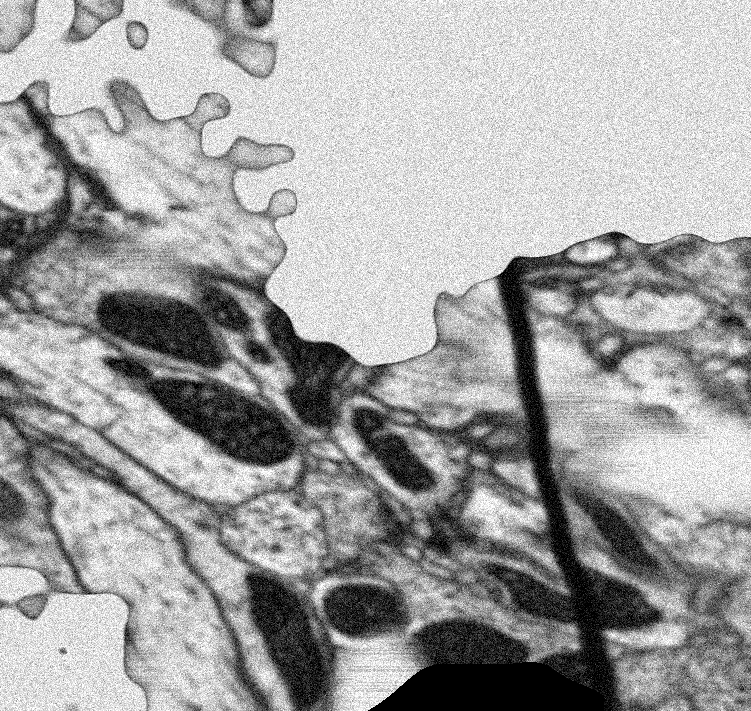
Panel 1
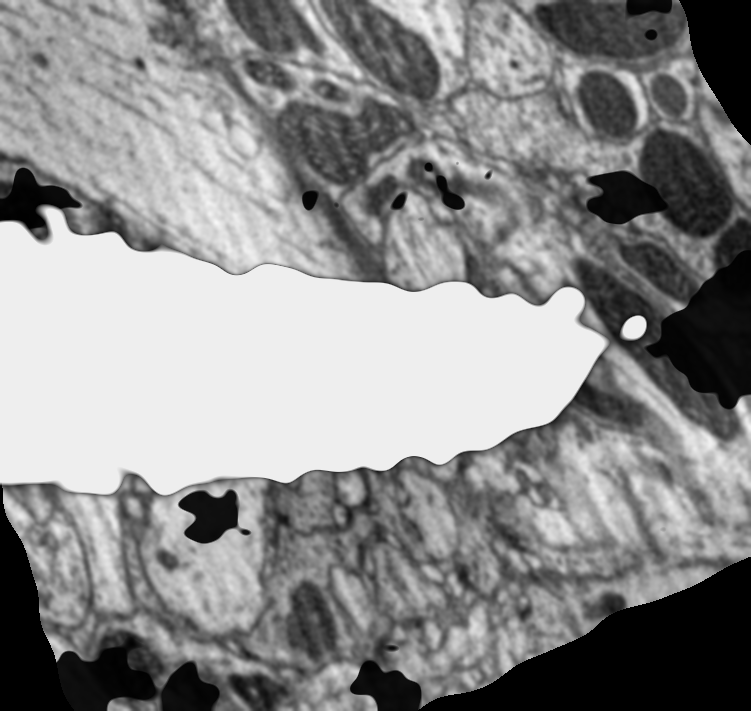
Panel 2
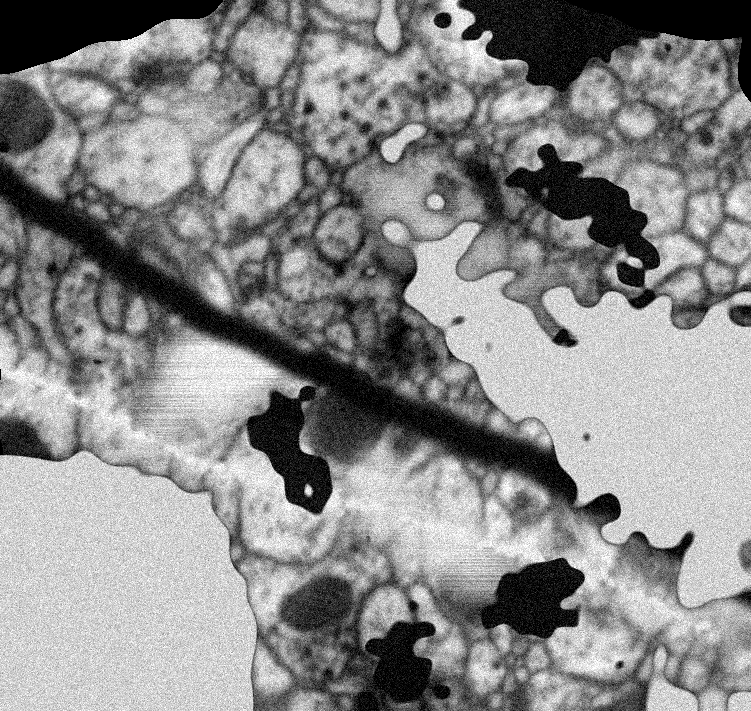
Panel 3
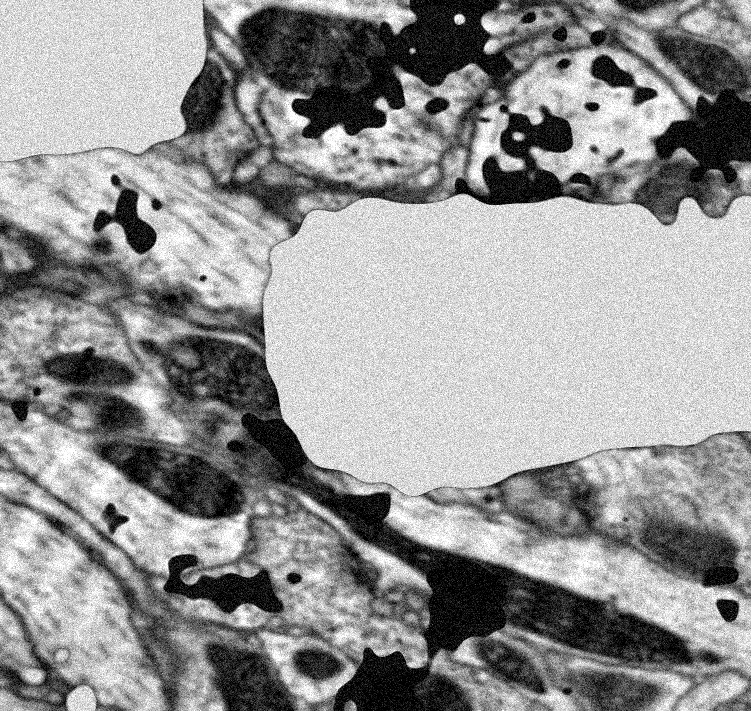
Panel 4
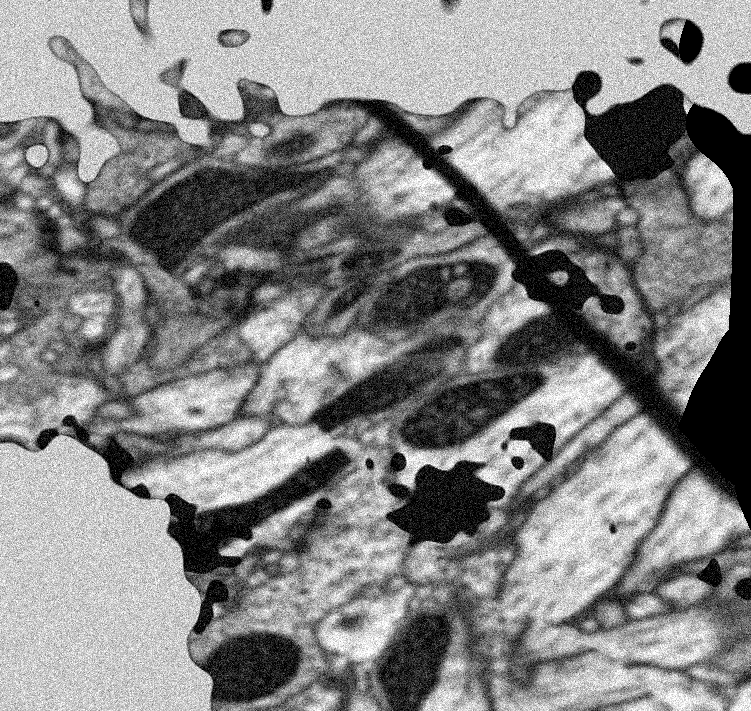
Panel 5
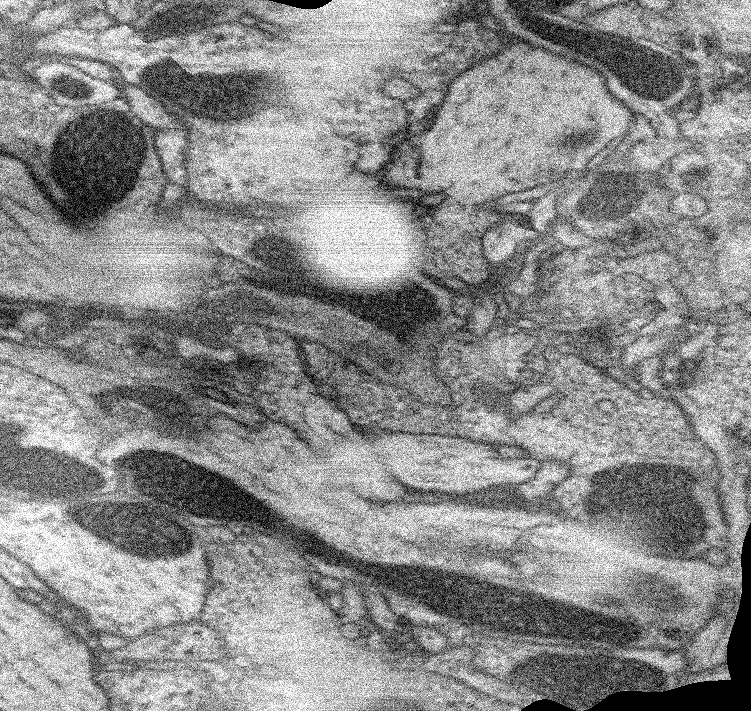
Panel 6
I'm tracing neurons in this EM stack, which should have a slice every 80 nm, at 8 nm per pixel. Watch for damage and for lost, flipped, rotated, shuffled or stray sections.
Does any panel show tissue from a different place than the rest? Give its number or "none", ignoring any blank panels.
3

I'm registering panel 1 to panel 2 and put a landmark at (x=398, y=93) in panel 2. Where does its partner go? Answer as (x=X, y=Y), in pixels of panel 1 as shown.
(x=279, y=418)

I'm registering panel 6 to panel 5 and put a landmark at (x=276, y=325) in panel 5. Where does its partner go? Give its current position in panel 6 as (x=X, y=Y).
(x=313, y=423)

